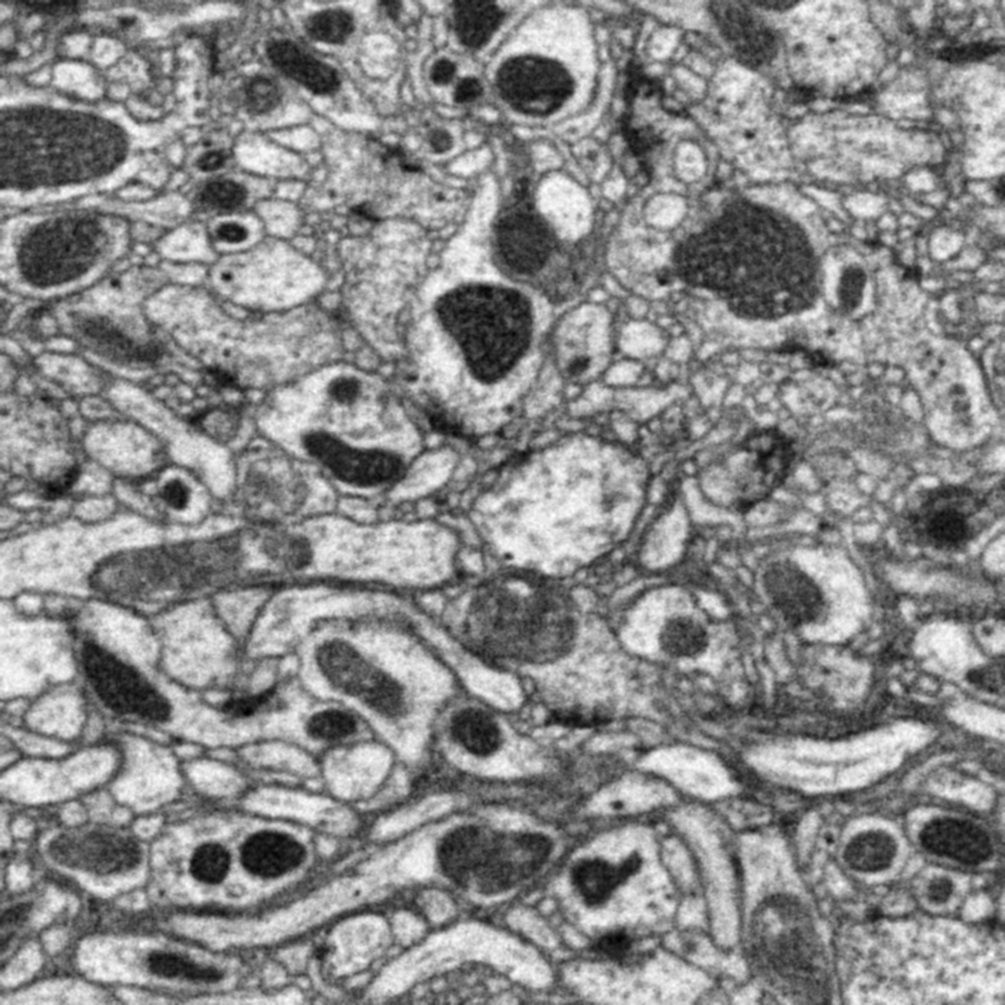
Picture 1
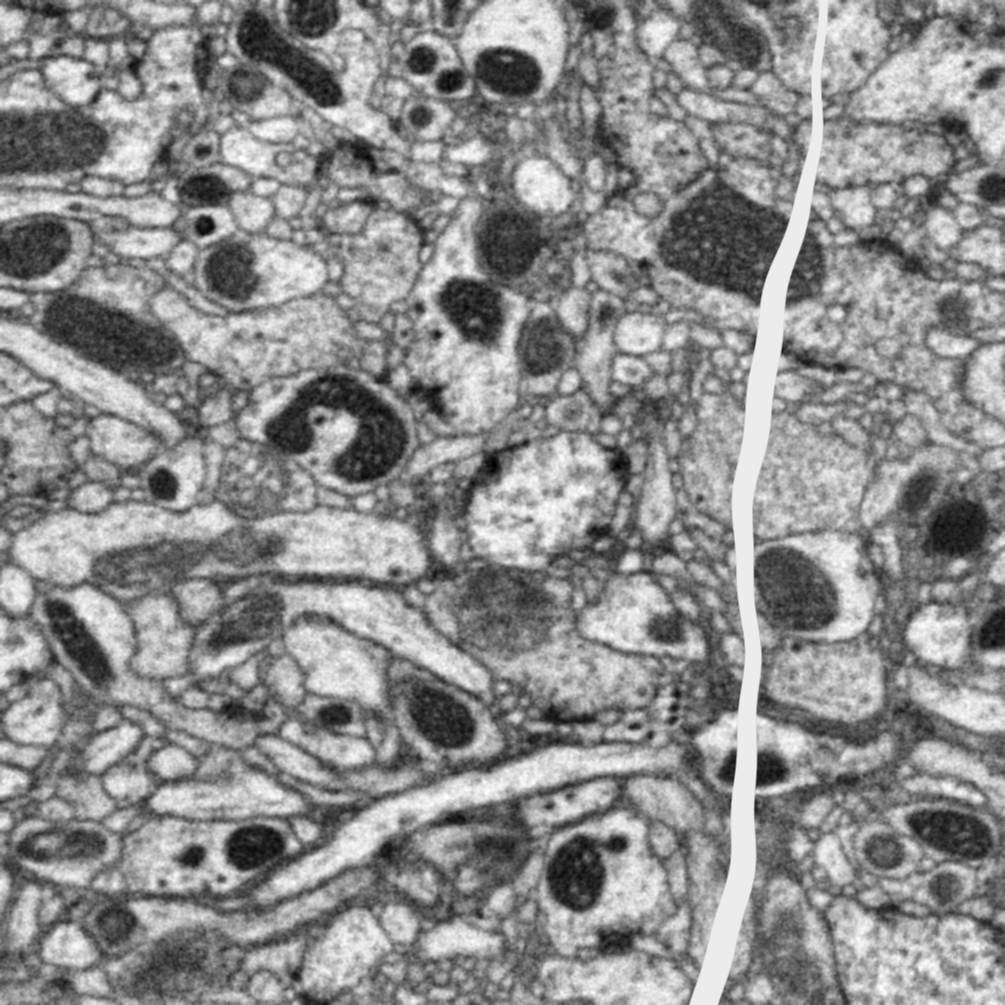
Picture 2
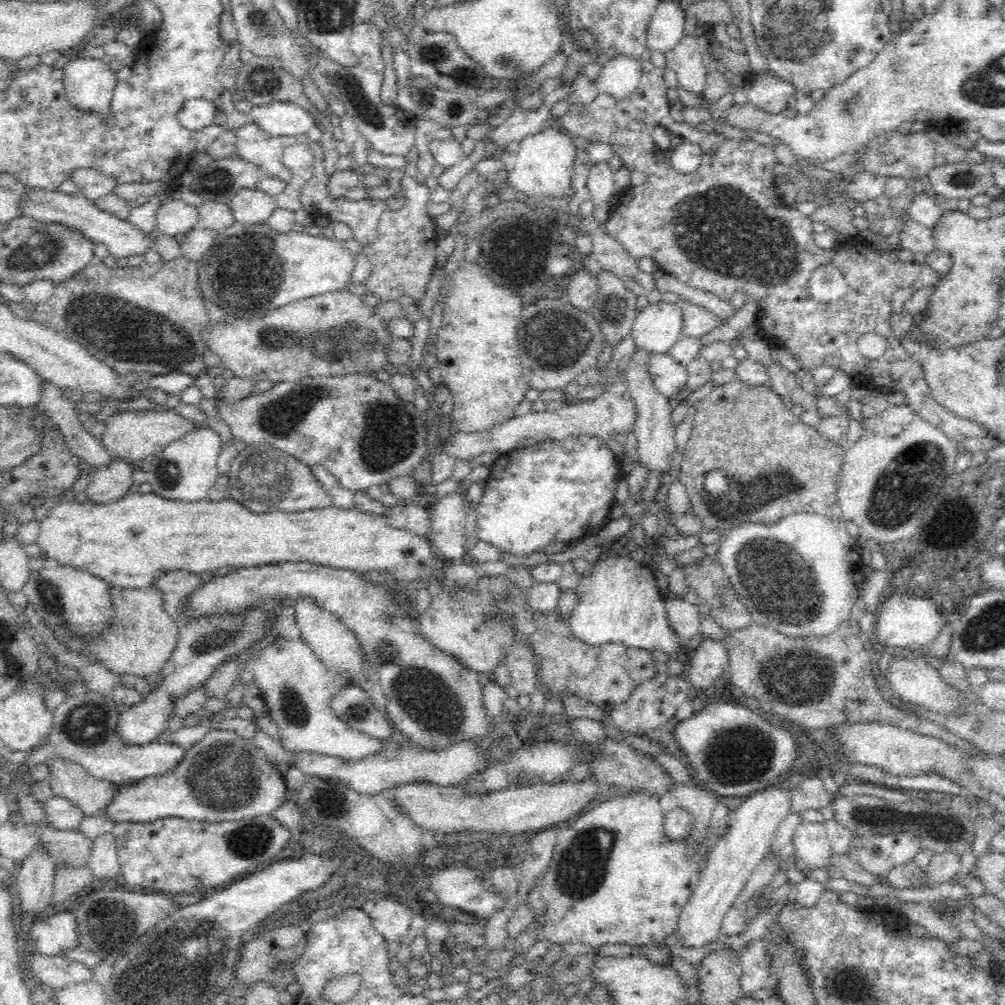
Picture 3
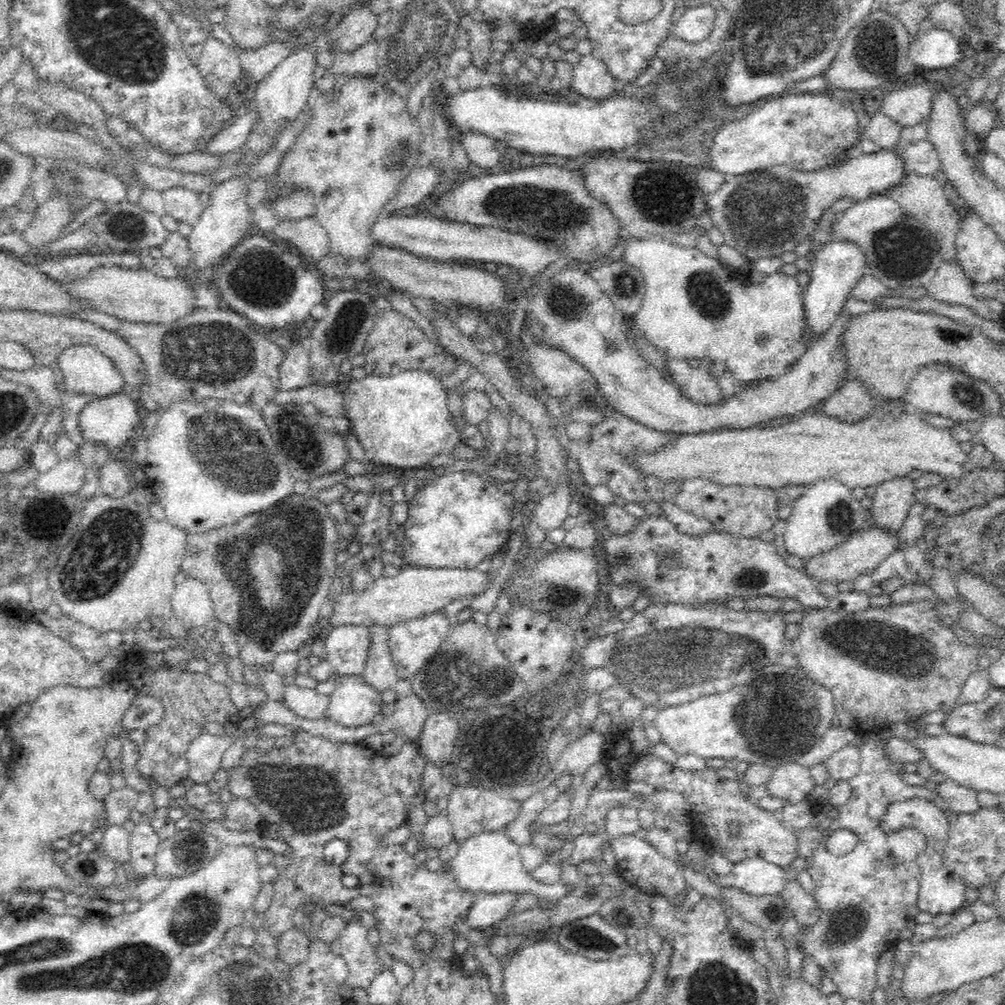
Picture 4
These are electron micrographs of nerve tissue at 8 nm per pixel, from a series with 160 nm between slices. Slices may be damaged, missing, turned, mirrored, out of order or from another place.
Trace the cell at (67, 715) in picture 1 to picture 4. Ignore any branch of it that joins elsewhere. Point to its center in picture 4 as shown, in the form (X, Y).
(983, 258)

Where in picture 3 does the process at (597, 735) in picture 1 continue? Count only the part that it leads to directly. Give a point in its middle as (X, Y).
(651, 705)

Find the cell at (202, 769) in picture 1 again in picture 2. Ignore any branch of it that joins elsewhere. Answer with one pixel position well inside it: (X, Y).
(172, 762)

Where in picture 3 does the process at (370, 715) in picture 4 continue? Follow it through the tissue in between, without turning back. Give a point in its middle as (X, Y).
(657, 328)

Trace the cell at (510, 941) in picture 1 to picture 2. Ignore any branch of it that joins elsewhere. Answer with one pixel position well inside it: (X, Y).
(449, 940)

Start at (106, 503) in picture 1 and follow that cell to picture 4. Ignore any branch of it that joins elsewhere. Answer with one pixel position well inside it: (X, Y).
(891, 500)

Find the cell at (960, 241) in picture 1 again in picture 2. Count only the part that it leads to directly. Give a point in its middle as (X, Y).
(941, 226)

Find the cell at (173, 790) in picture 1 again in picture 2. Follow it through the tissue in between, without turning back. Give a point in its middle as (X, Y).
(129, 782)

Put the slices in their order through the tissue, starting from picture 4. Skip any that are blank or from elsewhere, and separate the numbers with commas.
4, 3, 2, 1

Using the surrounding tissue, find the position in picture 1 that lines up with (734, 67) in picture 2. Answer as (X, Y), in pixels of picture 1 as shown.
(741, 68)

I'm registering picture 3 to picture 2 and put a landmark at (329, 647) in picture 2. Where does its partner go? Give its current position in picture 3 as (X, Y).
(344, 649)

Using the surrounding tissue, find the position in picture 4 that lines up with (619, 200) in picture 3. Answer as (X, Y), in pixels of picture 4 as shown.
(410, 813)

